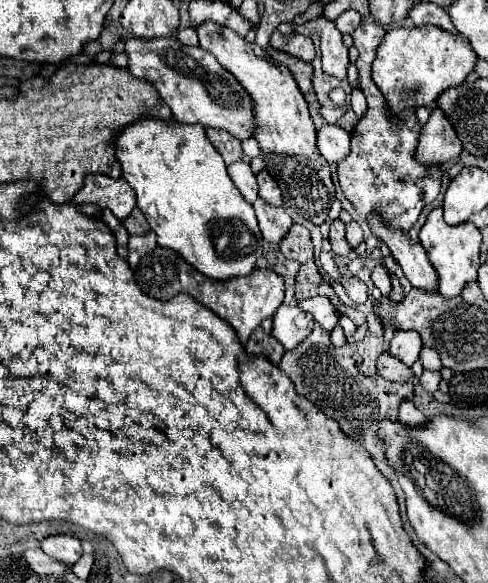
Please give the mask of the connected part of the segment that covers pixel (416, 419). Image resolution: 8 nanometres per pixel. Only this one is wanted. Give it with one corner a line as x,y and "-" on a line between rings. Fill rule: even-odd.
402,401
400,423
404,423
406,427
422,427
422,425
428,423
428,419
414,405
410,405
410,401

